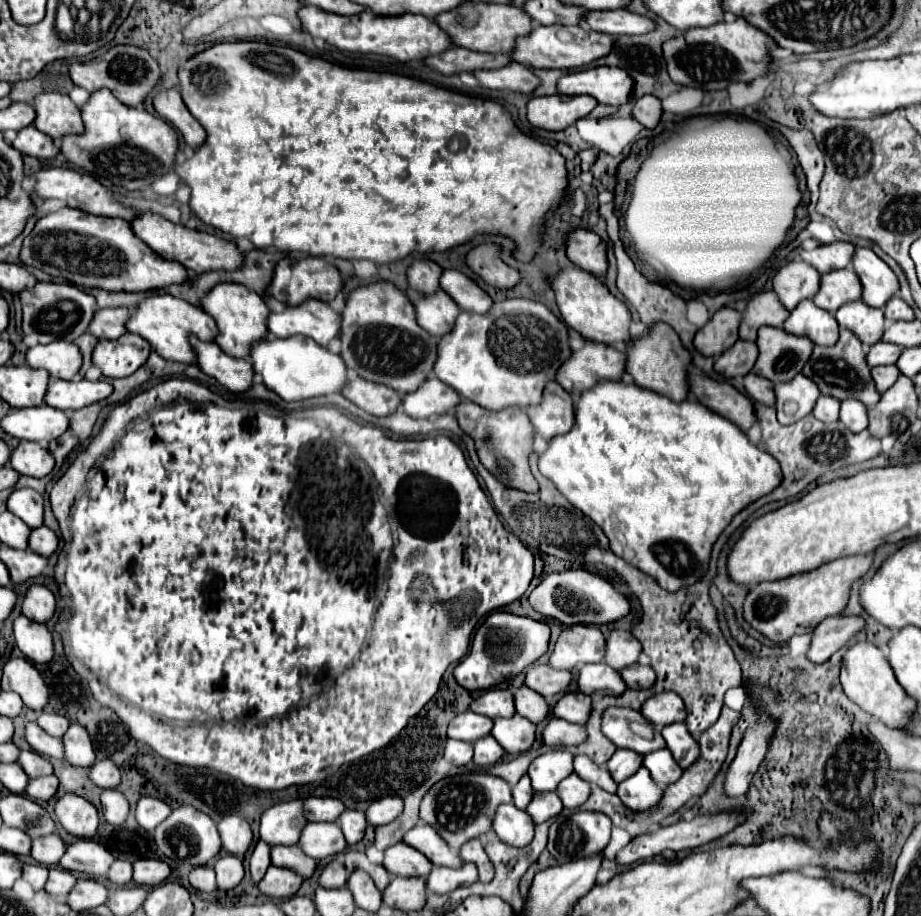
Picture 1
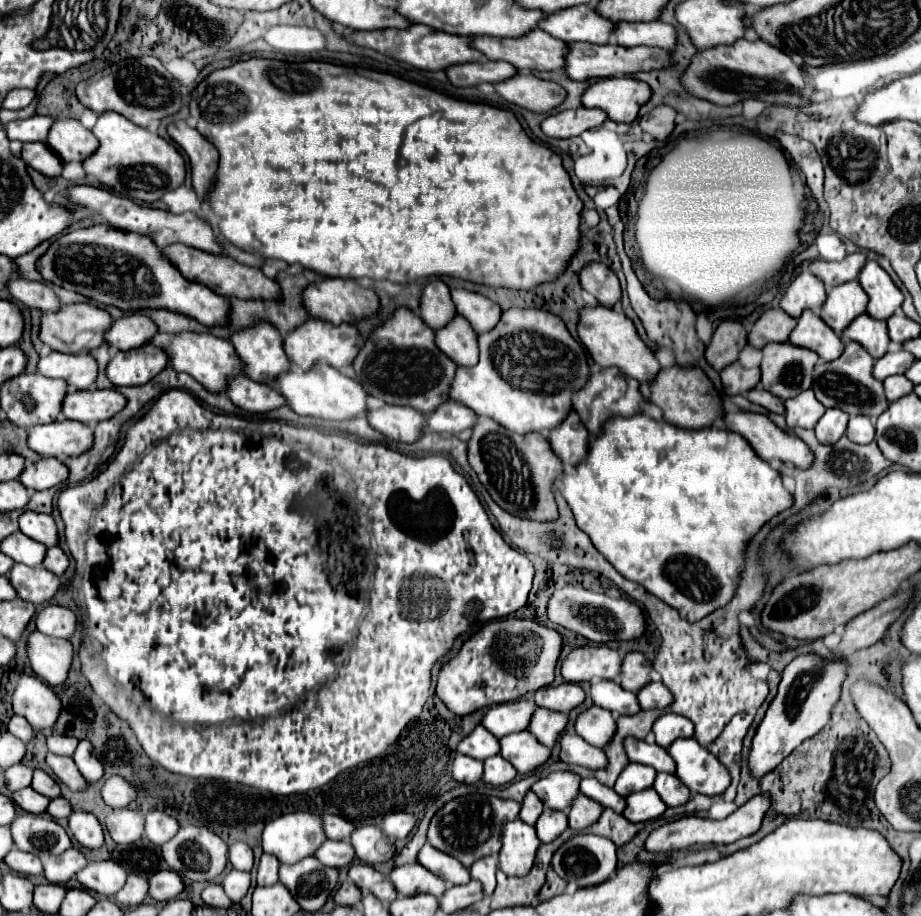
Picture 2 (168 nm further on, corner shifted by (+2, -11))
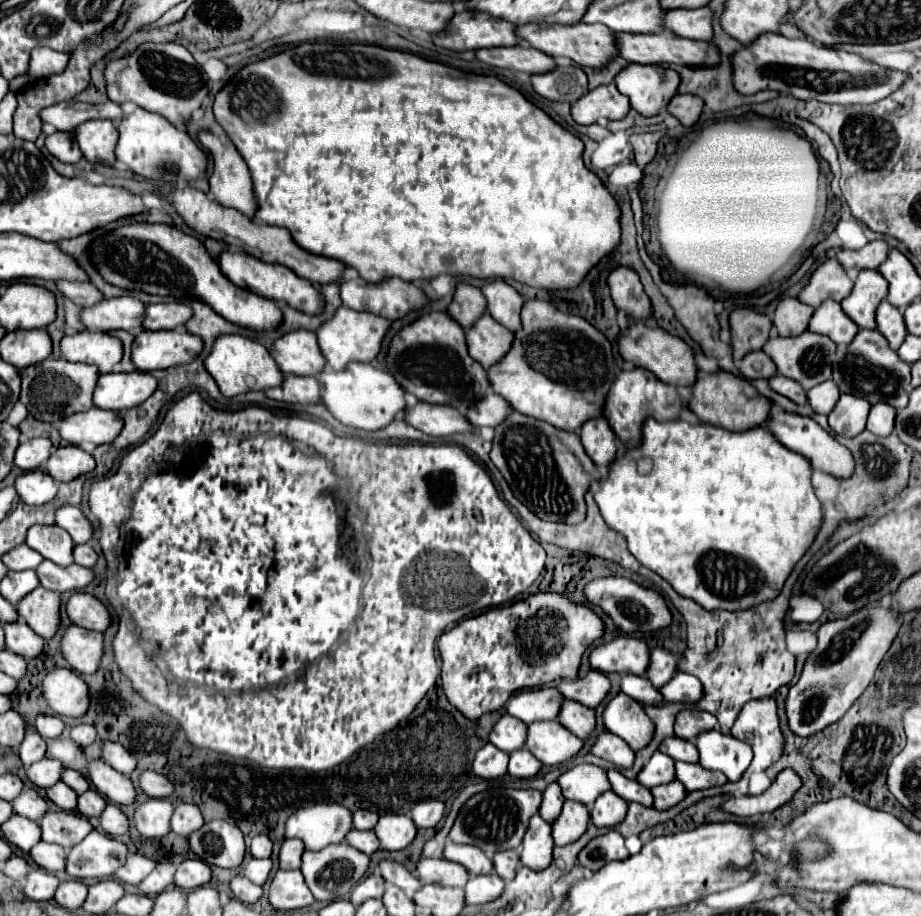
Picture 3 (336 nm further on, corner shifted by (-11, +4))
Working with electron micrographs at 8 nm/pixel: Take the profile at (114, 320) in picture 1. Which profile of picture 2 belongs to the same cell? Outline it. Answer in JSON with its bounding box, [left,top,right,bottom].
[106,314,158,350]

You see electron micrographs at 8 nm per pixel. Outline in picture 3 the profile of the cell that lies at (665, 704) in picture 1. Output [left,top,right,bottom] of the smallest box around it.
[675,707,717,741]

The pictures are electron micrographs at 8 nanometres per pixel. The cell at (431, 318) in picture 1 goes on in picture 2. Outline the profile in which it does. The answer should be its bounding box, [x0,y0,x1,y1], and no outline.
[436,316,478,366]

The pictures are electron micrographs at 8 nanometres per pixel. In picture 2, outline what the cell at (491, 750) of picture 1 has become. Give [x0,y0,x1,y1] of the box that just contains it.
[484,754,518,786]

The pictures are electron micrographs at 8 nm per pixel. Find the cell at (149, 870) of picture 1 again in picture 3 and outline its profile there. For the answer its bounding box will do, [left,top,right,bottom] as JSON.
[175,859,211,889]

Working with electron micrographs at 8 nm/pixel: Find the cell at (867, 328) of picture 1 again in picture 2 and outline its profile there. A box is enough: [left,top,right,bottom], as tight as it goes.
[842,314,888,360]

